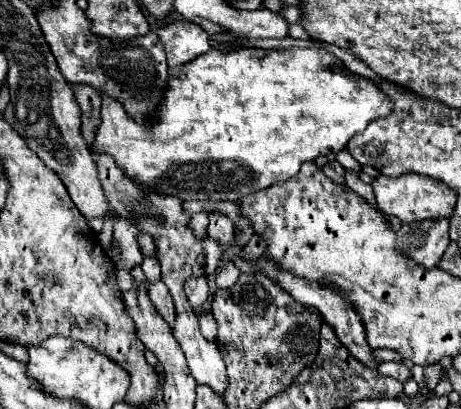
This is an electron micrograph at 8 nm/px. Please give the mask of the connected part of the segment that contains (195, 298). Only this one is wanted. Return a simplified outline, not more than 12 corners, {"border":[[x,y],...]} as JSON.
{"border":[[205,276],[185,282],[185,294],[193,308],[201,308],[209,296]]}

